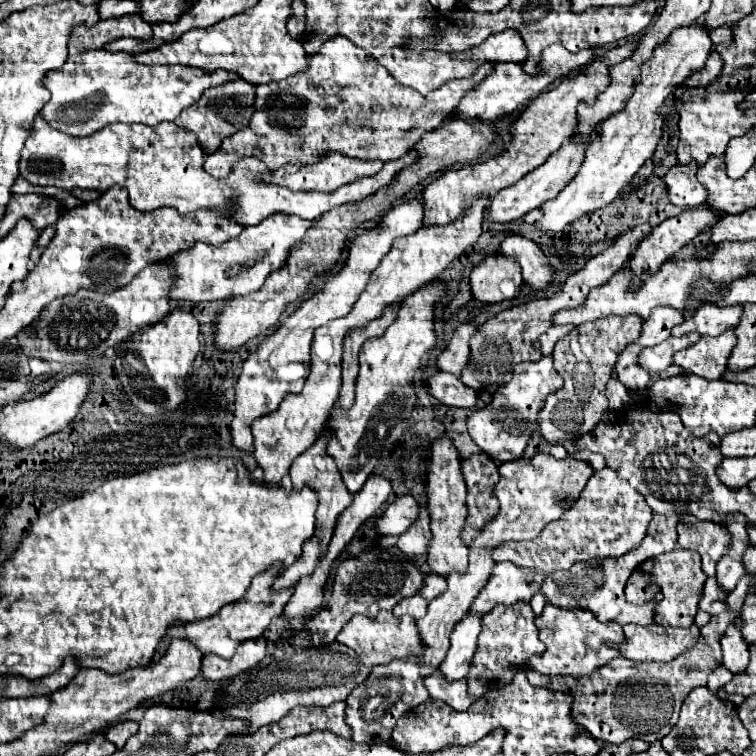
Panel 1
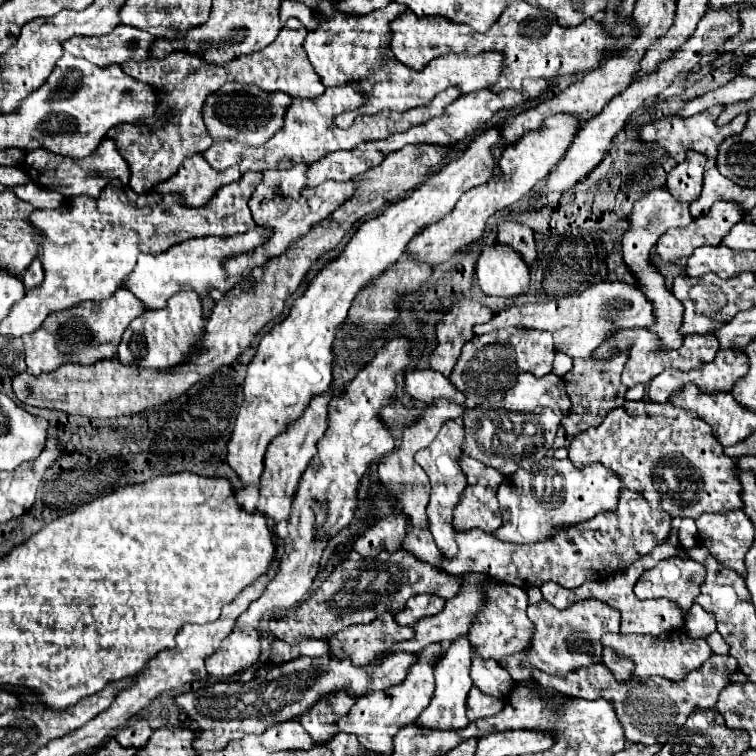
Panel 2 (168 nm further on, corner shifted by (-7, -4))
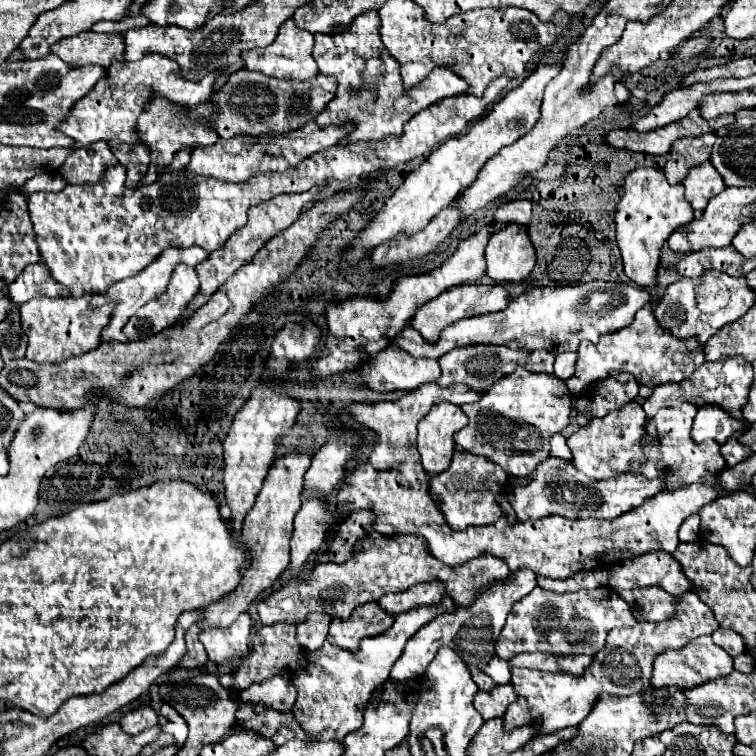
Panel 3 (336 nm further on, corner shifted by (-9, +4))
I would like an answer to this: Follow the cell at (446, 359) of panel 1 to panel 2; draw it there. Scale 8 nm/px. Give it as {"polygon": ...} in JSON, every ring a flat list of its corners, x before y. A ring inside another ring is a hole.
{"polygon":[[456,300,444,314,444,318,434,326,438,344,430,356,430,368,440,374,450,374,454,368,460,348,470,340,476,322,488,322,494,312,474,300]]}

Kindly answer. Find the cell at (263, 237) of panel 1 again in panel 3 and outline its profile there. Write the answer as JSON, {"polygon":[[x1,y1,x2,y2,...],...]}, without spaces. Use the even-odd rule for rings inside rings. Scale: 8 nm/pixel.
{"polygon":[[190,246,190,248,168,248,168,250,164,250,150,266,146,266,146,268,144,268,142,272,138,272,136,276,112,284,104,296,98,296,98,294,92,296,92,306,100,306,102,302,108,302,108,300,118,300,118,306,116,306,116,310,112,312,110,324,102,330,102,340,124,342,126,338,124,338,124,334,122,334,122,328,126,326,126,322,130,320,130,316,132,316,140,306,144,306,144,304,150,302,150,300,156,300,156,298,166,290,166,286,168,286,168,282,170,282,170,276,172,276,172,272,174,272,174,268,176,268,178,264,188,264,188,266,194,268,196,264,200,264,200,262,206,260,206,258,208,258,208,252,206,252,204,248,200,248,200,246]]}

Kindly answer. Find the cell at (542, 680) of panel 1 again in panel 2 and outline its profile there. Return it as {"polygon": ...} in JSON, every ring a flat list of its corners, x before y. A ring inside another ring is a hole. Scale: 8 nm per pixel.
{"polygon":[[712,656,710,662,706,662,700,670,694,670,686,676,684,682,674,684,666,678,654,676,654,678,632,678,626,684,620,684,614,680,610,670,604,664,590,664,582,670,574,670,566,674,566,678,554,678,552,674,542,674,540,670,532,672,534,682,540,686,548,686,552,690,558,690,570,698,586,698,586,700,610,700,614,702,616,716,620,724,624,726,626,740,636,744,664,744,670,734,674,734,692,714,694,710,702,708,714,708,718,700,718,690,722,686,728,686,732,680,730,676,738,672,738,662,734,662,732,656]]}

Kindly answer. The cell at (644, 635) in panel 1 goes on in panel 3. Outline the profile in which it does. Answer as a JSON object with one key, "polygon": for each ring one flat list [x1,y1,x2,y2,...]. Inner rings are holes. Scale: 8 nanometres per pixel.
{"polygon":[[700,636,680,650,666,650,654,658,652,686,656,686,656,688,664,688,664,686,692,688,692,686,704,684,708,680,720,678,724,674,730,674,730,672,732,672,732,656,726,654,720,646,716,646,710,636]]}

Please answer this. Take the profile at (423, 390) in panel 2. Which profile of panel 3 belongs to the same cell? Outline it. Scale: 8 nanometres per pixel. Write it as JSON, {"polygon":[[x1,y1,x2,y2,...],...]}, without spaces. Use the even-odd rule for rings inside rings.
{"polygon":[[392,344,374,358,362,362,360,368,364,384,376,392,410,392,420,384,440,380,440,366,436,360,414,358]]}

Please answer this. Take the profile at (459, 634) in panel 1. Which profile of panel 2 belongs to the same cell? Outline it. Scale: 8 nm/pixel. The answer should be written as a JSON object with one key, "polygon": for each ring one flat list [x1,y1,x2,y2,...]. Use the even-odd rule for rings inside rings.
{"polygon":[[466,636,450,644,446,656,434,668,434,678,436,678,436,688,432,694,432,702,416,718,418,726,422,726,422,730,450,730,450,728,458,730,460,726,468,726,470,720,466,716,466,698,474,684,470,680,470,642]]}

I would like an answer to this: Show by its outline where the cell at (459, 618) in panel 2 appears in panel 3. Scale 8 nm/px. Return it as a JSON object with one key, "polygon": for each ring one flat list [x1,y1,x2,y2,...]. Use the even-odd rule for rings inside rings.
{"polygon":[[446,594,438,606,416,606,406,614,398,614,390,630,374,638,364,638,364,642,360,642,358,652,348,652,326,642,320,650,306,654,304,660,300,662,300,668,294,674,298,698,292,708,292,714,300,722,304,732,312,740,342,742,346,734,358,730,362,726,362,710,358,706,366,704,370,700,372,690,390,676,394,662,400,658,404,650,404,642,436,616,454,610,456,602]]}

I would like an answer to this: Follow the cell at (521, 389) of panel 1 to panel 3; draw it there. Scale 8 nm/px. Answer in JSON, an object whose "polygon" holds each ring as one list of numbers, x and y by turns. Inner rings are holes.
{"polygon":[[516,368,484,392,480,402,462,406,470,422,454,434,454,442,462,450,486,456,512,476,526,476,550,456,550,438,570,422,572,398,564,392,566,382,554,374,536,374]]}

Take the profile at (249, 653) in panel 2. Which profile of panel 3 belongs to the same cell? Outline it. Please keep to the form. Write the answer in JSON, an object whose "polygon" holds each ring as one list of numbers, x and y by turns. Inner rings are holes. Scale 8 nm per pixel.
{"polygon":[[247,612,240,614,236,622,230,628,210,628,204,622,202,624,202,634,200,642,204,644,208,658,216,664,234,660,234,658,244,658,250,654,248,648,248,638,250,638,250,616]]}

